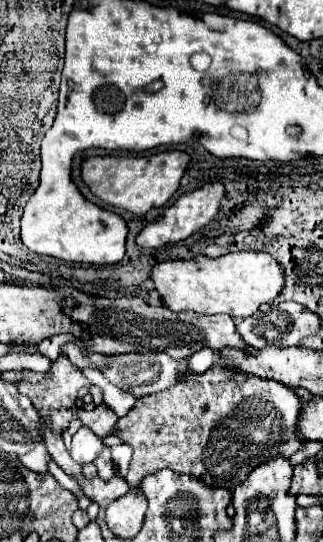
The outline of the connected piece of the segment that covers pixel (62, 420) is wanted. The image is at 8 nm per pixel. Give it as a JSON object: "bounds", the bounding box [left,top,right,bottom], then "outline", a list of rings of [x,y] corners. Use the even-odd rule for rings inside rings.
{"bounds":[18,355,90,433],"outline":[[[60,355],[52,369],[48,371],[52,375],[50,381],[40,381],[40,383],[30,383],[30,381],[20,381],[18,383],[18,389],[20,393],[28,395],[36,407],[36,411],[42,415],[42,417],[48,417],[48,421],[52,421],[52,429],[54,433],[62,433],[62,429],[68,427],[68,423],[74,419],[76,415],[76,407],[74,407],[74,401],[76,401],[76,393],[78,389],[84,389],[84,387],[90,387],[90,381],[84,379],[84,375],[78,371],[78,367],[74,367],[66,355]]]}

